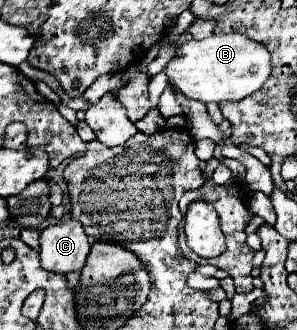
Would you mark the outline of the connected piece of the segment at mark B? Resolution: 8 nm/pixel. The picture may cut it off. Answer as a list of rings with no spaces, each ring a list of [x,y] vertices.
[[[212,34],[204,40],[190,40],[190,42],[180,44],[176,48],[174,58],[164,66],[164,72],[168,76],[168,84],[174,90],[182,92],[190,100],[198,100],[202,104],[210,104],[210,102],[220,104],[224,100],[238,102],[238,100],[250,96],[252,92],[256,92],[268,80],[268,76],[270,76],[270,52],[262,44],[256,44],[240,34]]]

